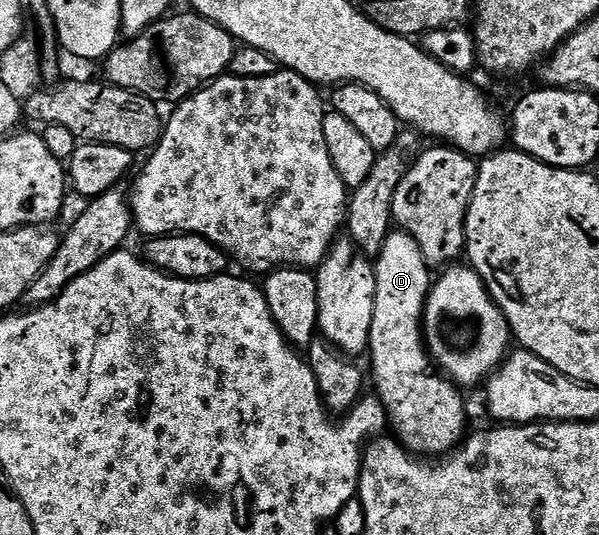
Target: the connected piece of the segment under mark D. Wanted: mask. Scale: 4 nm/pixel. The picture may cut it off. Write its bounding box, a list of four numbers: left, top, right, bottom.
[368,228,467,456]

